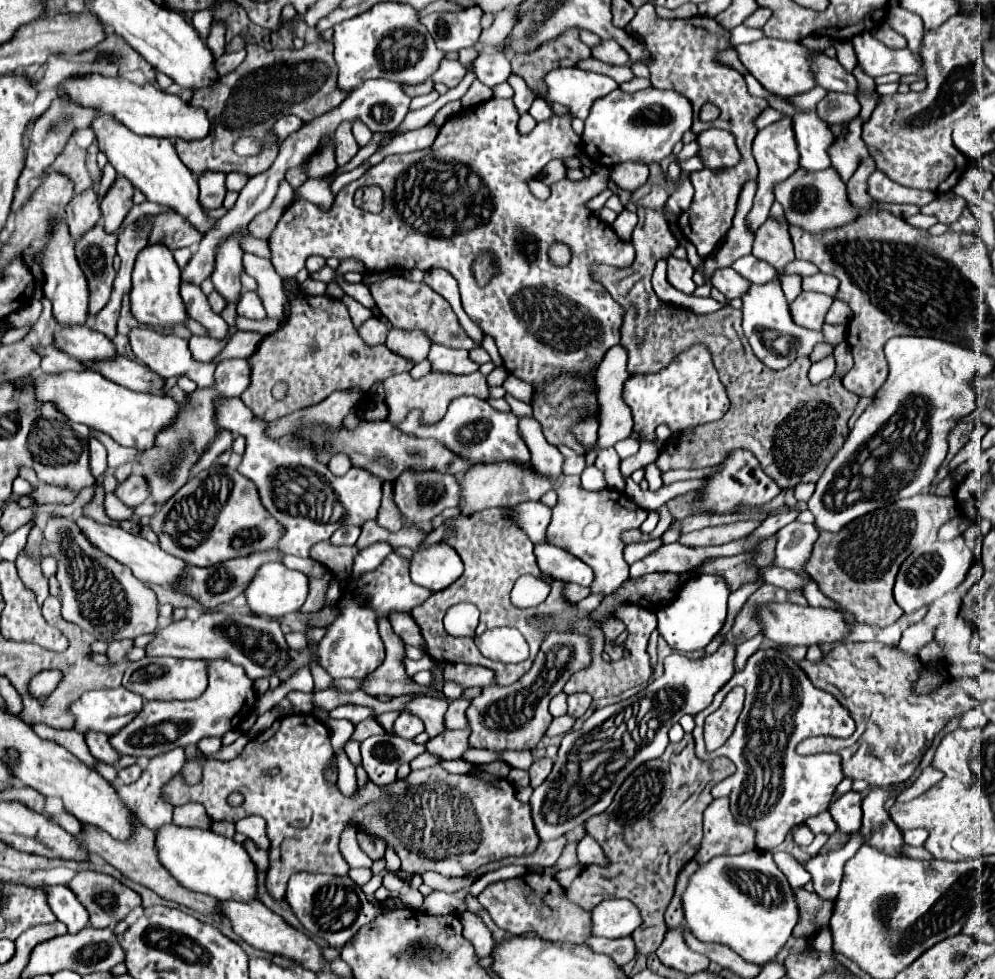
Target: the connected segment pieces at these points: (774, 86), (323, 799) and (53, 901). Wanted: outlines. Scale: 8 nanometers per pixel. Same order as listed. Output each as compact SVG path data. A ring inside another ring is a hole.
M761 38L749 44L739 44L735 46L741 64L745 66L747 72L751 72L761 84L763 88L767 88L771 94L777 96L793 96L799 92L805 92L809 88L815 86L813 80L813 72L809 68L809 52L805 46L801 46L799 42L785 42L785 40L777 40L777 38Z
M287 714L281 720L275 720L271 728L255 736L235 760L221 762L215 758L201 758L203 780L199 784L189 786L181 772L175 774L175 778L163 786L163 798L173 806L199 802L207 808L209 818L217 822L237 822L247 816L261 816L267 822L267 838L271 840L267 888L269 894L277 900L285 896L287 880L295 872L343 876L349 870L339 852L339 836L349 820L353 820L357 828L363 828L373 836L381 836L389 846L393 846L401 858L401 868L407 872L435 870L443 876L465 876L489 862L497 862L507 856L529 856L541 844L531 820L531 806L517 800L515 786L505 778L481 782L475 776L457 776L445 772L441 766L433 766L425 770L413 770L405 780L397 780L385 788L379 788L369 780L363 790L359 790L353 798L347 798L339 792L337 786L329 786L323 778L323 768L331 756L333 748L329 730L321 720L317 720L313 714ZM273 768L277 768L277 774L271 774ZM233 792L243 794L241 806L231 806L227 802L229 794ZM465 840L477 842L473 842L473 848L467 850Z
M17 876L17 880L9 880L6 883L17 883L31 888L39 888L43 890L43 894L47 896L47 904L51 908L51 912L55 914L55 918L59 922L63 922L71 934L79 932L81 928L85 928L89 924L89 914L87 910L83 908L83 904L75 898L75 894L71 892L69 886L63 886L63 884L57 884L57 886L49 886L45 882L35 882L35 880L29 880L25 876Z

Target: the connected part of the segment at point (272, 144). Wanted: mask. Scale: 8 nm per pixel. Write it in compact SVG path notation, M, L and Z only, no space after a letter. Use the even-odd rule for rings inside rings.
M247 44L247 58L235 72L223 76L215 86L197 90L191 98L193 106L207 110L211 120L211 132L203 140L175 140L177 154L181 162L193 172L201 174L203 170L219 172L245 172L255 176L267 170L279 150L279 138L275 136L271 124L279 116L295 114L303 122L309 122L323 112L339 106L347 94L337 88L337 64L333 60L333 44L305 44L301 50L265 50L259 44ZM259 134L259 140L265 142L265 150L257 156L237 156L233 154L235 140L243 136Z

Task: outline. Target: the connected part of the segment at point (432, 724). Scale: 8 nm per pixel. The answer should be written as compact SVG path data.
M417 696L417 698L409 700L403 708L403 712L411 712L413 716L419 716L423 720L425 732L429 736L437 736L445 730L443 728L445 710L447 710L445 700L435 700L435 698L427 698L427 696Z

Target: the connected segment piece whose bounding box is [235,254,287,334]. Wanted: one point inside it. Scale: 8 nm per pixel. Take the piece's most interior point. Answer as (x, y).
(270, 289)

